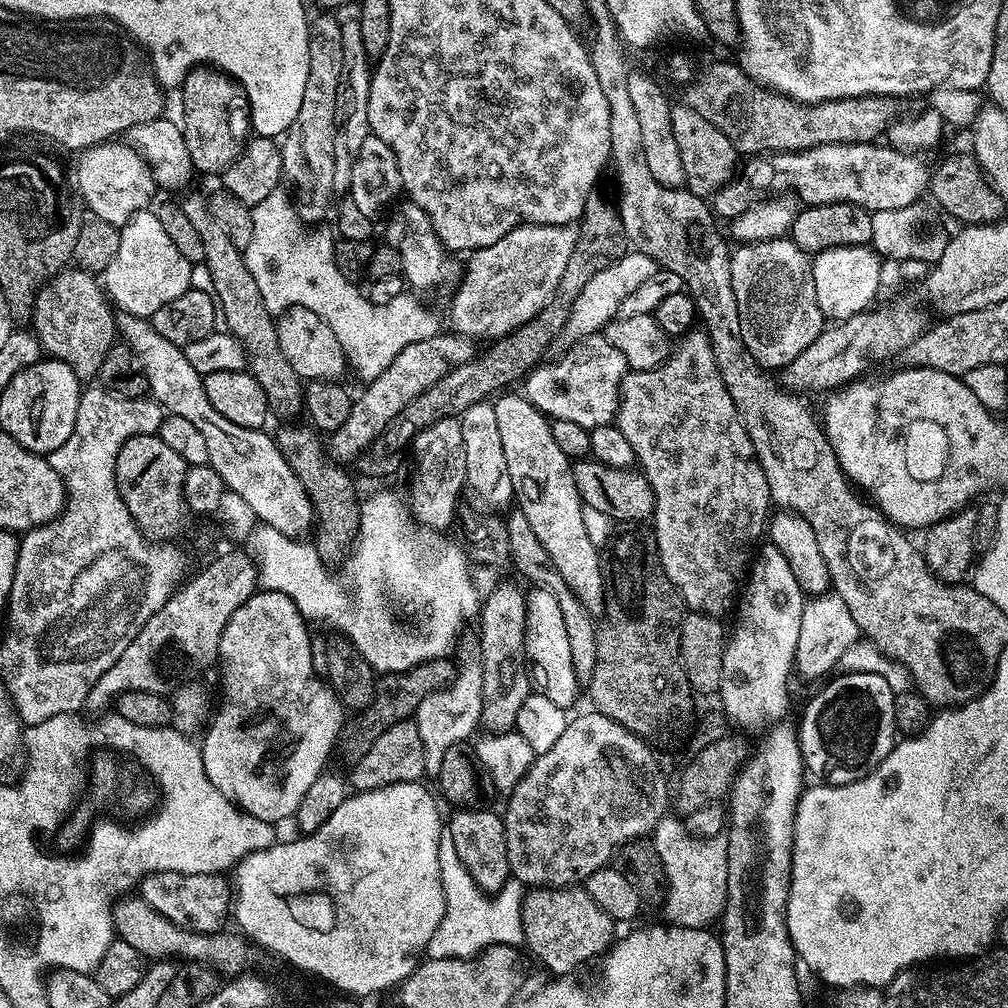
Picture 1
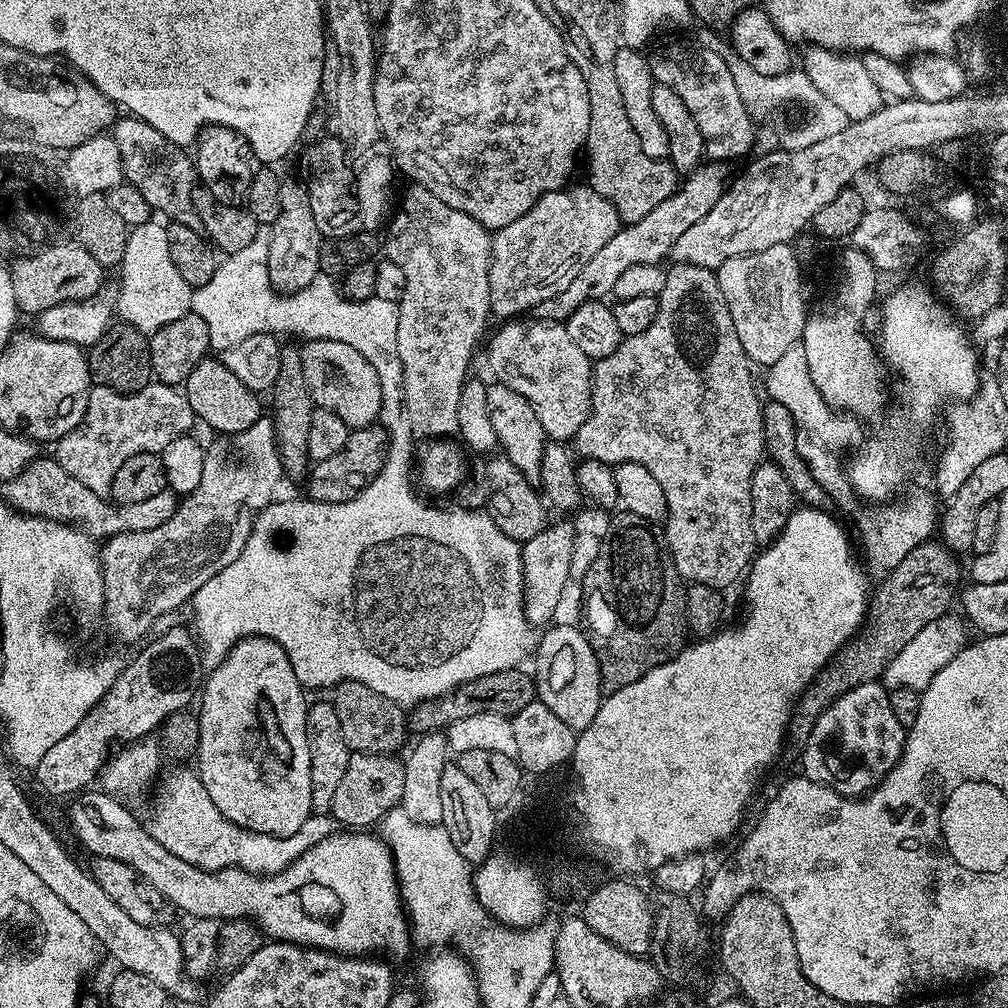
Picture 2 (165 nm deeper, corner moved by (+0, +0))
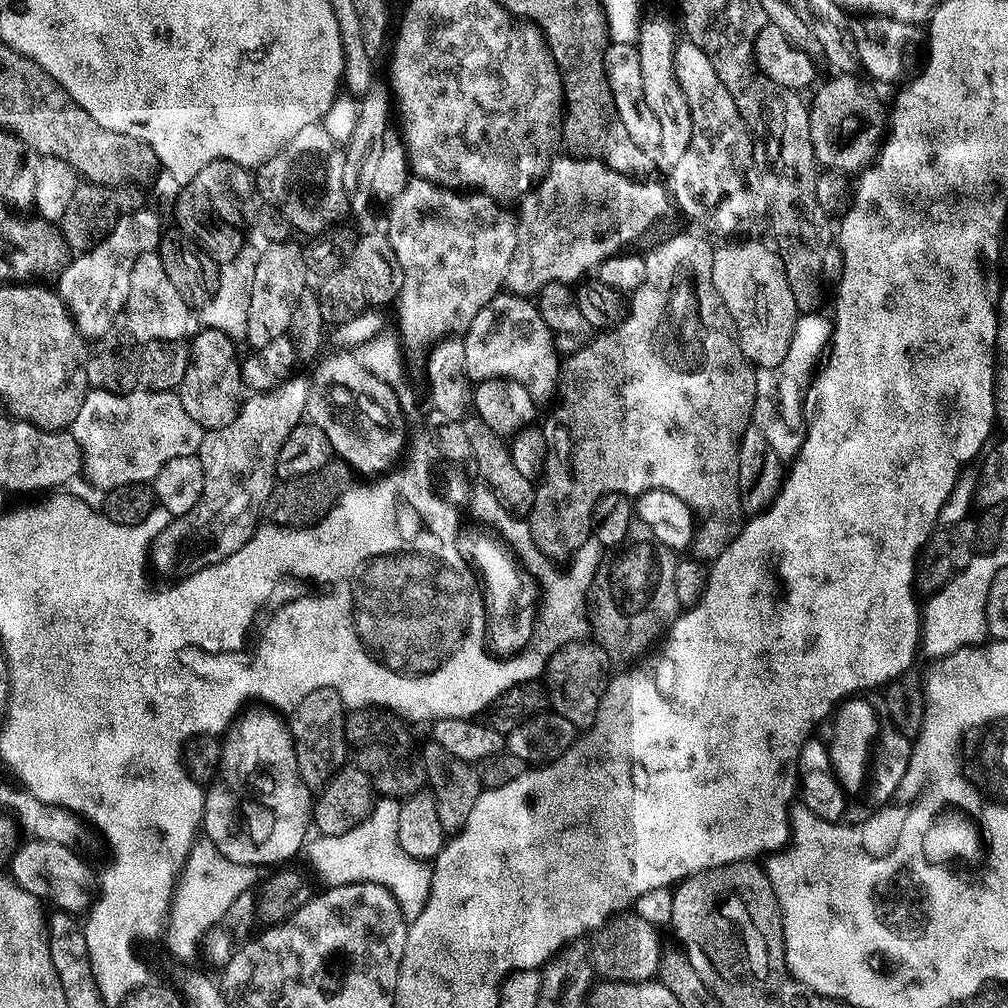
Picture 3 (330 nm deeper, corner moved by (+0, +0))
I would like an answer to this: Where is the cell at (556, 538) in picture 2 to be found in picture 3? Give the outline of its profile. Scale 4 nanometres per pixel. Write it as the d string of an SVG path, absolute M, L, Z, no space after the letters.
M674 236L666 241L660 248L660 261L648 264L648 275L635 292L631 293L632 313L617 326L613 332L604 332L597 340L584 344L569 360L562 364L562 392L564 397L560 400L560 409L552 416L552 429L546 432L547 451L543 455L542 475L535 485L533 506L527 513L528 528L532 531L532 540L552 560L567 561L575 554L584 540L590 536L592 511L596 503L605 492L620 492L623 496L635 498L640 493L652 489L665 489L673 492L678 498L686 502L697 516L697 532L693 541L693 551L699 558L706 558L711 562L719 556L720 551L730 542L734 542L742 526L742 520L732 516L725 521L728 512L738 504L738 486L735 482L740 475L740 442L745 432L749 431L748 419L752 414L748 405L756 395L756 380L752 378L747 366L748 360L742 354L740 343L736 341L736 329L732 326L732 319L722 302L720 292L714 290L712 281L712 254L713 245L708 245L700 236Z

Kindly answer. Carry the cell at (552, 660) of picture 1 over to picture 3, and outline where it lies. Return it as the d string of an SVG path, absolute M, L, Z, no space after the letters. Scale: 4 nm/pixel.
M577 642L565 645L557 650L546 665L546 696L551 702L551 711L566 718L577 730L587 730L596 720L596 711L600 705L602 689L606 684L604 676L606 657L592 642Z

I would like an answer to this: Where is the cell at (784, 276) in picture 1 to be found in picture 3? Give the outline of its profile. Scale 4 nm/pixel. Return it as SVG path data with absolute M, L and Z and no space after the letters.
M724 244L712 254L712 281L736 329L736 341L749 365L774 370L786 358L796 328L798 309L784 273L784 264L771 247Z

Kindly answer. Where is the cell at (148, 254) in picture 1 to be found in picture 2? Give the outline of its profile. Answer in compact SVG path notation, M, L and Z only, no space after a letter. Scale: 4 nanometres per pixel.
M156 223L137 224L129 231L126 254L122 254L122 262L118 265L120 293L117 291L114 296L114 308L119 319L145 334L170 326L170 322L178 322L178 318L192 311L194 291L186 278L178 274L174 258L170 258L167 227Z

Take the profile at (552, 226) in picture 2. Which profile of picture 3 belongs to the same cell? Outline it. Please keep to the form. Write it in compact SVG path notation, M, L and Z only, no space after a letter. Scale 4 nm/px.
M560 158L553 159L548 173L545 174L543 180L536 185L535 189L528 193L519 201L520 216L518 212L518 223L516 225L516 253L512 259L508 261L508 270L504 274L504 284L509 293L525 298L532 298L535 292L537 294L543 293L549 286L567 286L571 280L576 280L579 276L584 276L588 271L599 269L601 262L608 259L610 256L615 256L627 244L632 244L639 238L643 232L648 232L660 220L660 215L667 210L668 204L670 208L670 196L660 184L639 184L639 179L633 178L631 175L624 175L607 167L604 162L593 159L583 158L569 158L570 160L560 160Z

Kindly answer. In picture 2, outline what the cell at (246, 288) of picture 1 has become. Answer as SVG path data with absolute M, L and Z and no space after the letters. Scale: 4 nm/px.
M131 114L117 119L110 135L120 151L124 180L131 184L134 190L138 190L138 194L142 194L146 202L150 202L153 210L157 213L165 212L169 216L169 221L199 229L200 219L192 201L192 193L198 184L193 157L189 153L187 156L184 153L187 151L181 145L170 142L170 138L158 134L154 126L136 119Z

